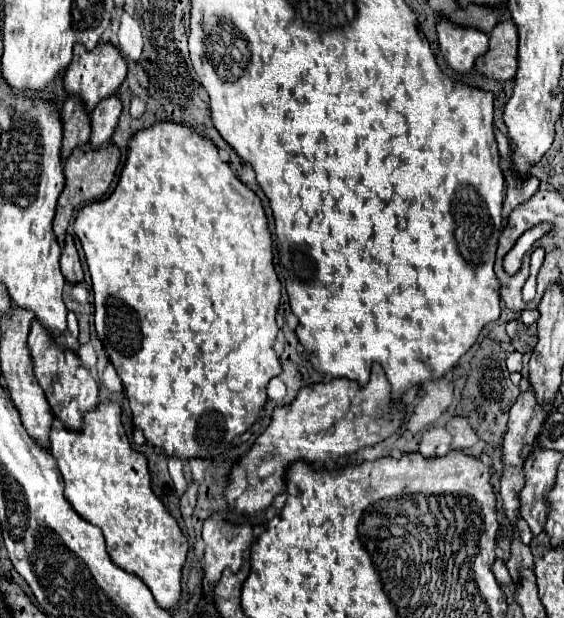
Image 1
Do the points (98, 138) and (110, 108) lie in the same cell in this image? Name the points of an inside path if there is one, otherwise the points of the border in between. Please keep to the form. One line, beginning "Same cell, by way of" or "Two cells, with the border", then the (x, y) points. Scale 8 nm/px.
Same cell, by way of (102, 134)

